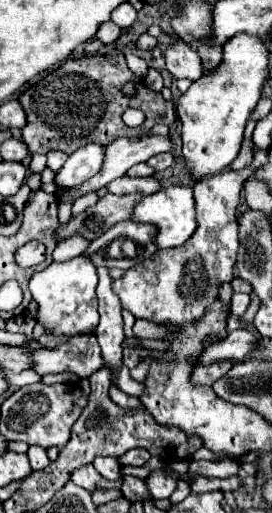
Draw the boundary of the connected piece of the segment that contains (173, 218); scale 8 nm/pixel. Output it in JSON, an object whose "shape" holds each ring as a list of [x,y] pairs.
{"shape":[[[172,185],[166,189],[160,189],[158,193],[146,195],[134,209],[132,219],[142,221],[142,223],[156,223],[158,225],[158,235],[156,235],[156,245],[160,249],[170,249],[170,247],[180,247],[184,245],[192,233],[196,231],[196,207],[194,207],[194,191],[192,185]]]}

